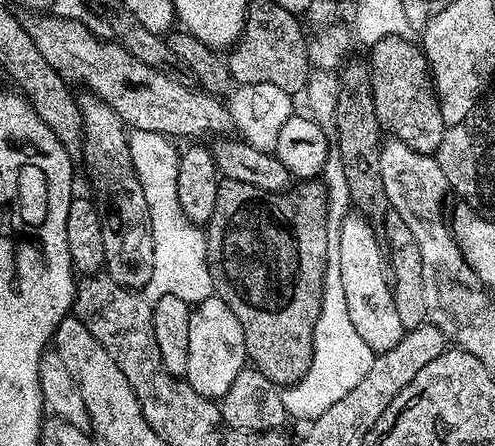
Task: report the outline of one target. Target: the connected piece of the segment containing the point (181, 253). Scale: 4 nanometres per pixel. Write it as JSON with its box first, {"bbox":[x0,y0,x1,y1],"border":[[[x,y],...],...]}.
{"bbox":[128,130,215,303],"border":[[[134,130],[128,136],[129,151],[133,159],[133,167],[139,176],[141,187],[145,191],[145,203],[149,203],[149,219],[153,223],[153,275],[149,283],[142,289],[142,294],[148,301],[154,303],[163,295],[177,295],[178,298],[190,303],[198,303],[212,296],[215,284],[209,275],[207,266],[207,235],[200,226],[197,226],[181,211],[181,202],[177,199],[177,171],[179,170],[180,150],[175,149],[176,142],[161,133]]]}

